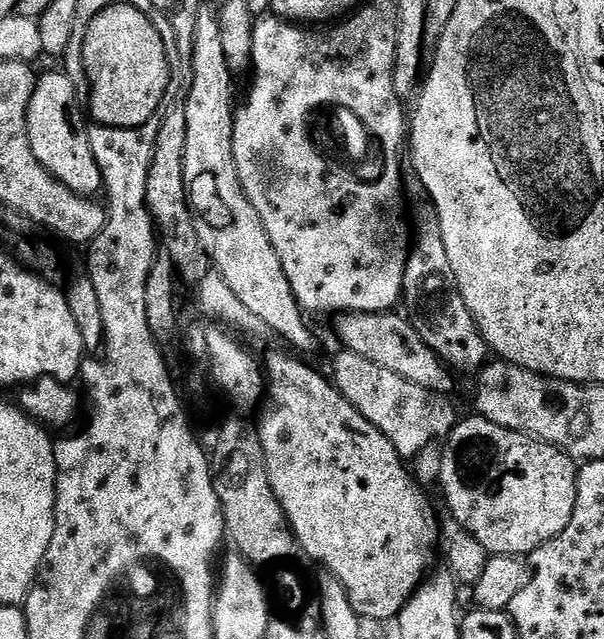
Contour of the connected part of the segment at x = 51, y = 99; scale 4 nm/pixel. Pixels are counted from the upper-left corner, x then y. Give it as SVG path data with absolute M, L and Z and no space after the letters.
M49 71L42 79L40 76L34 82L28 95L29 108L25 111L25 119L23 115L23 131L27 136L31 153L35 153L35 161L39 161L39 165L43 165L47 173L51 173L63 185L67 185L67 189L71 189L77 195L96 196L96 191L100 192L103 187L101 173L92 155L92 149L89 147L87 123L81 120L81 111L77 108L77 87L73 84L72 77L64 75L61 71Z

